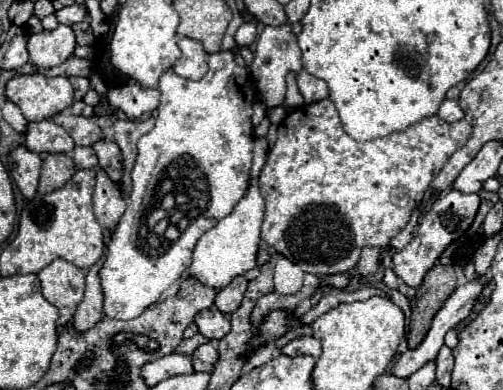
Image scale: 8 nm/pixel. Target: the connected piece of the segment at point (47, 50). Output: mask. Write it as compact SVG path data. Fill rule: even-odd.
M59 25L55 31L33 33L27 41L29 59L43 69L61 65L65 59L69 59L75 45L75 33L67 25Z

